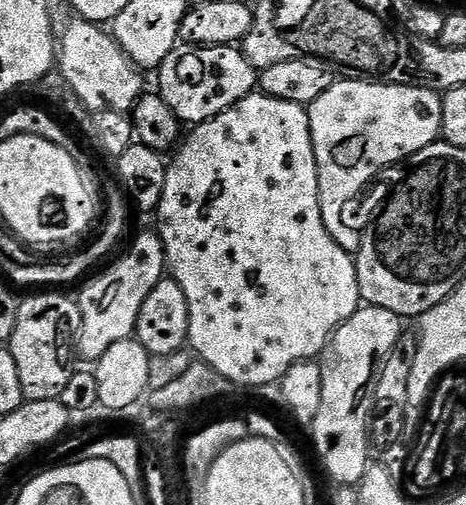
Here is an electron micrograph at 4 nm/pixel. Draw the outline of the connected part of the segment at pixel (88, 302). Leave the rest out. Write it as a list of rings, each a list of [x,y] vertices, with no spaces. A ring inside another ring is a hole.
[[[158,232],[141,234],[116,265],[109,266],[100,277],[94,277],[86,282],[88,285],[84,287],[83,294],[77,297],[83,320],[77,334],[77,353],[88,363],[99,361],[113,343],[121,343],[134,334],[137,315],[141,315],[141,303],[145,303],[145,299],[149,299],[149,291],[164,280],[163,245]]]

